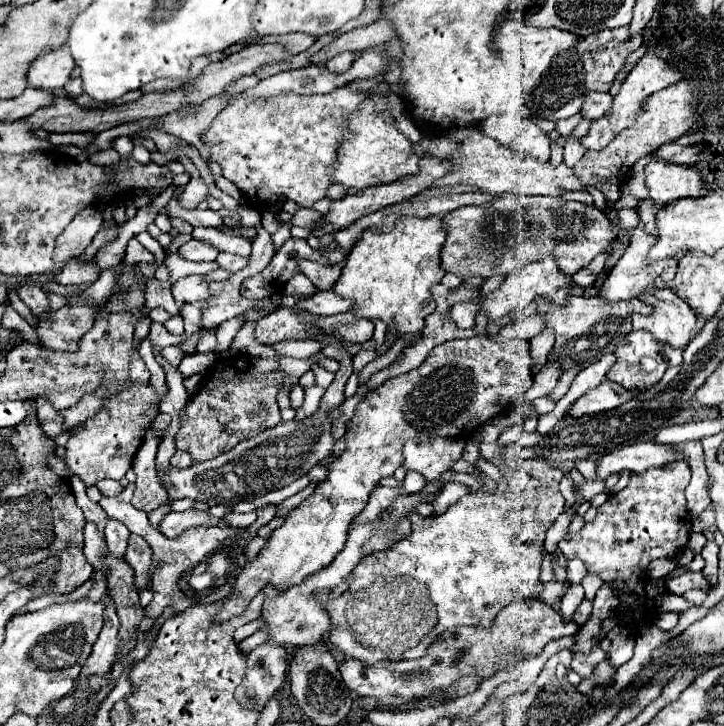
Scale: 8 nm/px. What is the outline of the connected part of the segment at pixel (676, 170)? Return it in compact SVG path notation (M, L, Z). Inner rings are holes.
M651 160L645 166L645 182L655 204L669 204L677 198L697 198L703 190L701 172L687 164Z

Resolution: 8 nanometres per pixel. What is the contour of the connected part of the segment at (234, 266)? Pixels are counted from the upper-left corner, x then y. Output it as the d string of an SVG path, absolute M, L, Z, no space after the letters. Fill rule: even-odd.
M221 252L219 256L217 256L217 264L221 266L221 268L225 268L225 270L229 270L229 272L237 272L237 270L241 270L241 268L245 268L247 266L247 258L245 256L237 256L237 254L227 254L227 252Z

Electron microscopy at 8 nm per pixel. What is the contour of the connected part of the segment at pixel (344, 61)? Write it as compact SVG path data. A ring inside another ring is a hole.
M343 52L343 54L335 56L335 58L331 58L331 60L325 64L325 68L327 68L329 72L345 72L345 70L349 70L349 66L353 64L353 60L355 60L355 54L353 54L353 52Z

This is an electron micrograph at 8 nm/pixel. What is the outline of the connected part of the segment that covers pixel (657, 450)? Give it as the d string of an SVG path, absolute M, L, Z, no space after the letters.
M651 440L641 444L619 446L599 460L595 480L607 480L611 474L619 474L621 470L643 472L647 468L663 466L665 462L673 462L673 460L683 460L683 454L673 452L671 446L655 444Z

